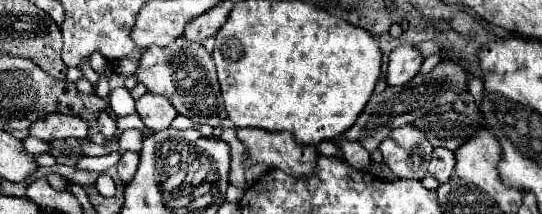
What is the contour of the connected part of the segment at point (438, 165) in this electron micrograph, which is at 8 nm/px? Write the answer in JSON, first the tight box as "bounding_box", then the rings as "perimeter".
{"bounding_box":[430,148,454,182],"perimeter":[[[434,148],[432,152],[432,158],[430,158],[430,174],[438,180],[438,182],[448,182],[448,178],[452,176],[452,170],[454,170],[454,154],[450,150],[444,150],[444,148]]]}

